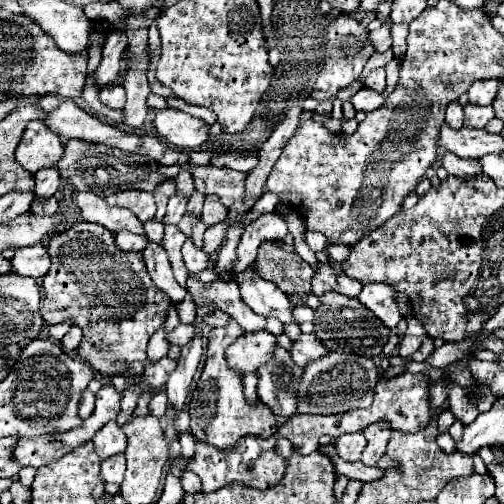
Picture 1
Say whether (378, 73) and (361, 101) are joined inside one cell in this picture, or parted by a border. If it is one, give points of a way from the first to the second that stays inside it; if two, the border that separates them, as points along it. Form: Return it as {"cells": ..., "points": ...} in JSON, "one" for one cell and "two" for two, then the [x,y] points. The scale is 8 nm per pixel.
{"cells":"two","points":[[364,85],[367,88],[373,88],[373,90],[376,91],[384,91]]}

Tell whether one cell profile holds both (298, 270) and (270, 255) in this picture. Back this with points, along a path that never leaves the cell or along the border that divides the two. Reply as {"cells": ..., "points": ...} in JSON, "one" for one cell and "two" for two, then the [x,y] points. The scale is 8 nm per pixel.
{"cells":"one","points":[[284,264]]}

